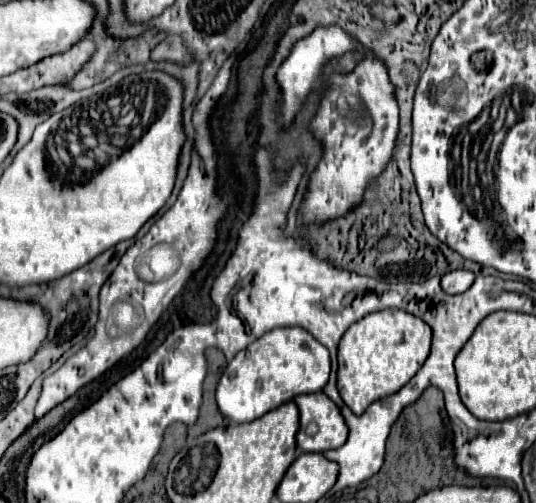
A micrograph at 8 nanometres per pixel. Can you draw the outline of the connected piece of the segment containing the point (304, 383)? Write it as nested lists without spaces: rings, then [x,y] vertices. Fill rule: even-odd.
[[[300,326],[270,330],[238,352],[226,366],[216,388],[218,408],[230,422],[256,420],[258,416],[294,400],[298,394],[320,392],[330,378],[330,370],[330,352],[308,330]]]

